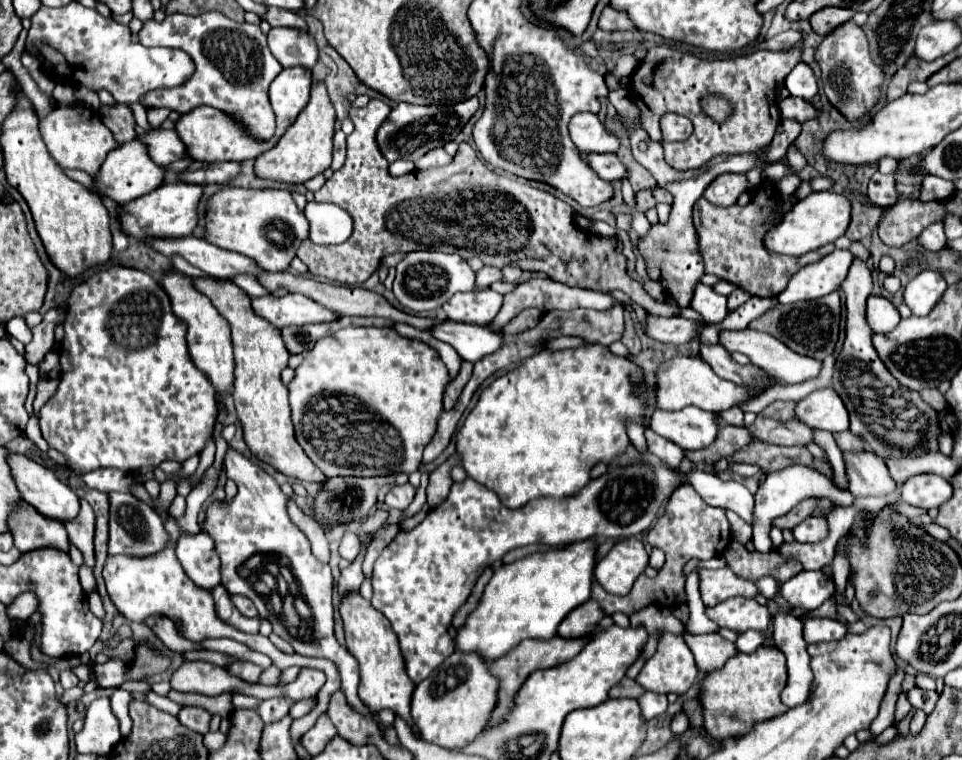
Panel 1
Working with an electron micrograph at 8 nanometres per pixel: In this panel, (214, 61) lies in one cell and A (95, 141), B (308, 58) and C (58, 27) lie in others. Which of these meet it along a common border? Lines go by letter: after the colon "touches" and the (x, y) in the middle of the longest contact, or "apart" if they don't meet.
A: apart
B: touches (272, 53)
C: touches (172, 48)

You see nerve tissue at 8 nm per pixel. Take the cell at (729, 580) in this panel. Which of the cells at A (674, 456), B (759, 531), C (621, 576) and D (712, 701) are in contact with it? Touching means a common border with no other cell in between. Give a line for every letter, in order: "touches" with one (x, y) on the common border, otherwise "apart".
A: apart
B: apart
C: apart
D: apart

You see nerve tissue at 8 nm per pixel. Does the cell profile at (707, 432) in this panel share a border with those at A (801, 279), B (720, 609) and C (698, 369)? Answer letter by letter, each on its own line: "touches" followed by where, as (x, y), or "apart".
A: apart
B: apart
C: touches (687, 406)

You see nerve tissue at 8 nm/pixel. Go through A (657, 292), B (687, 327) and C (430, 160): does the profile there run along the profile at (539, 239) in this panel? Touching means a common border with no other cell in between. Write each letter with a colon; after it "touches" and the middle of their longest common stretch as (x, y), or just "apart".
A: touches (649, 294)
B: touches (660, 315)
C: touches (435, 166)

